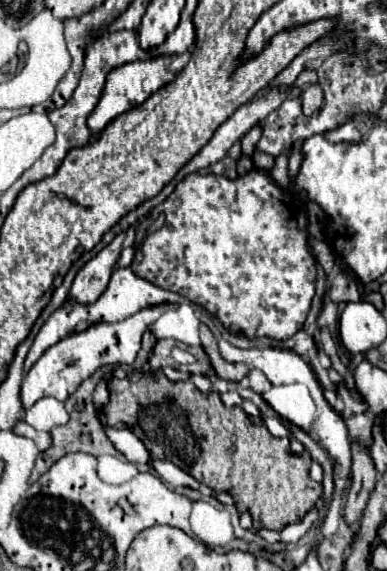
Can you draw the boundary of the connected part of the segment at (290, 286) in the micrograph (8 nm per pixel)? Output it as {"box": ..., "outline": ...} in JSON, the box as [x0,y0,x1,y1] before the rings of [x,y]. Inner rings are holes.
{"box":[132,168,316,340],"outline":[[[252,168],[234,180],[226,176],[190,174],[158,206],[166,210],[166,224],[146,234],[136,250],[132,270],[154,286],[178,292],[212,312],[232,334],[288,340],[302,326],[316,290],[316,258],[308,246],[308,216],[300,196],[282,190],[270,172]]]}

